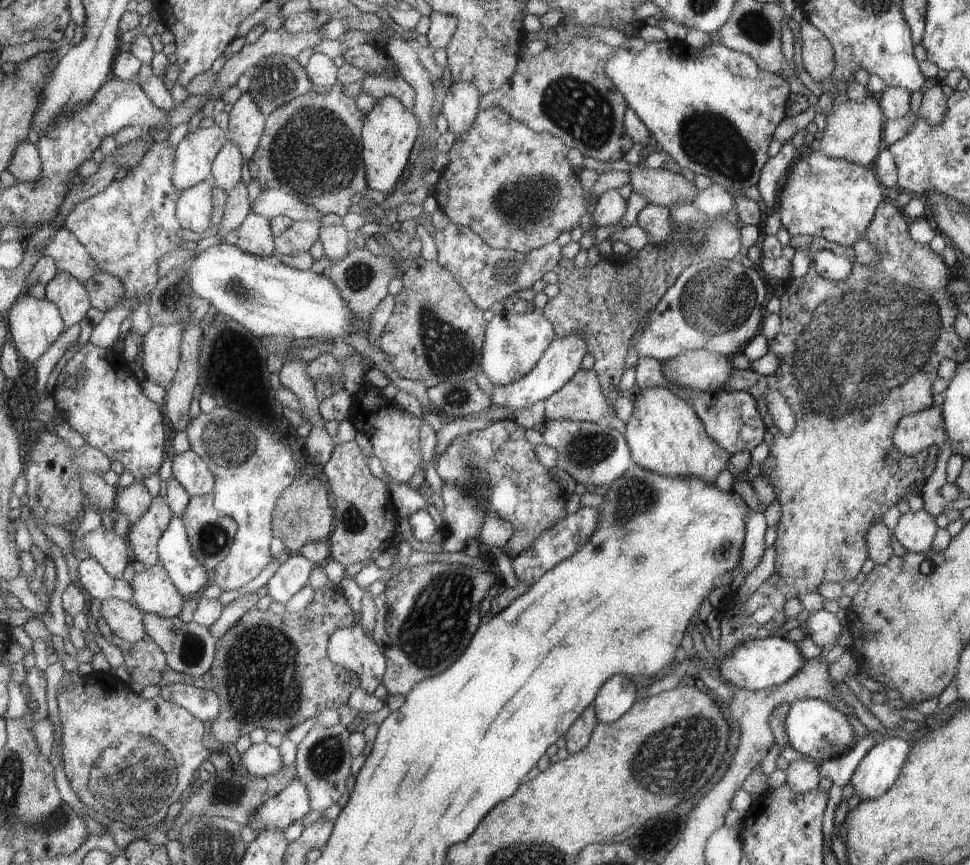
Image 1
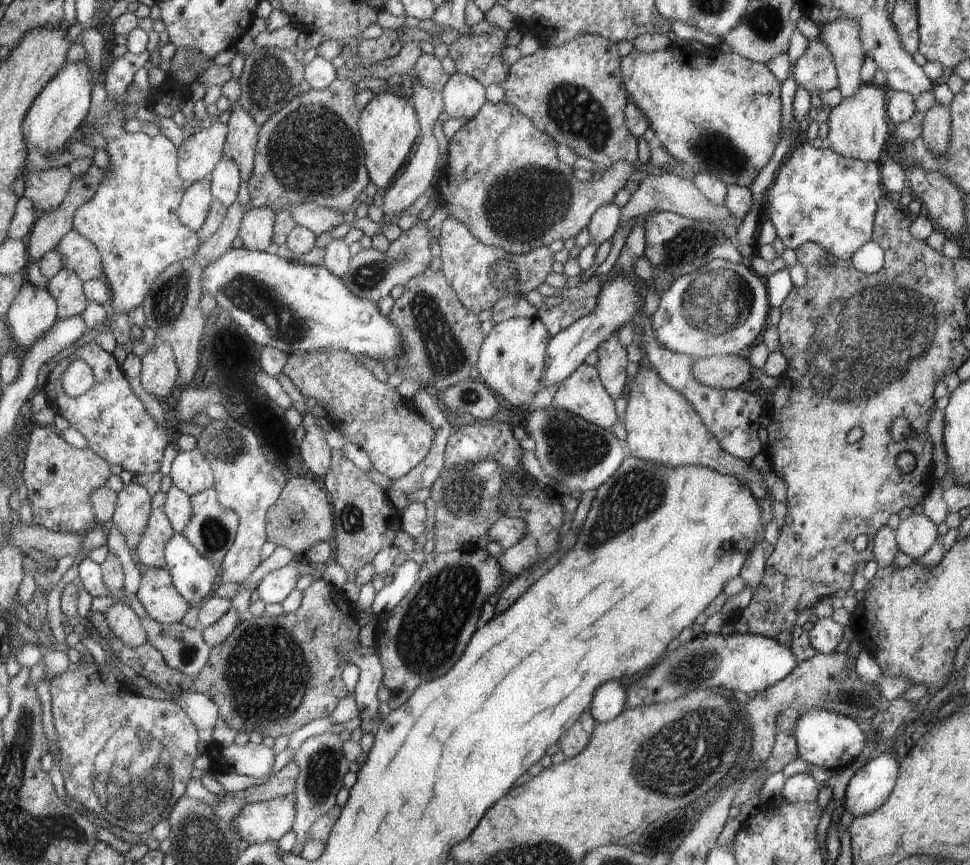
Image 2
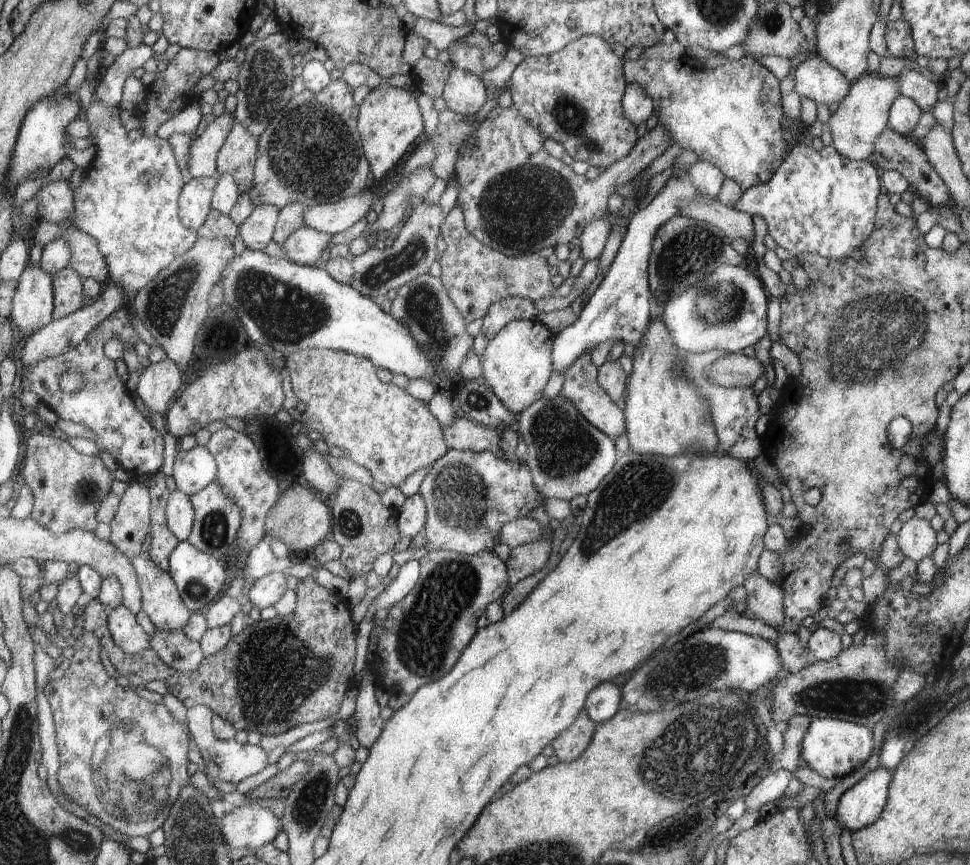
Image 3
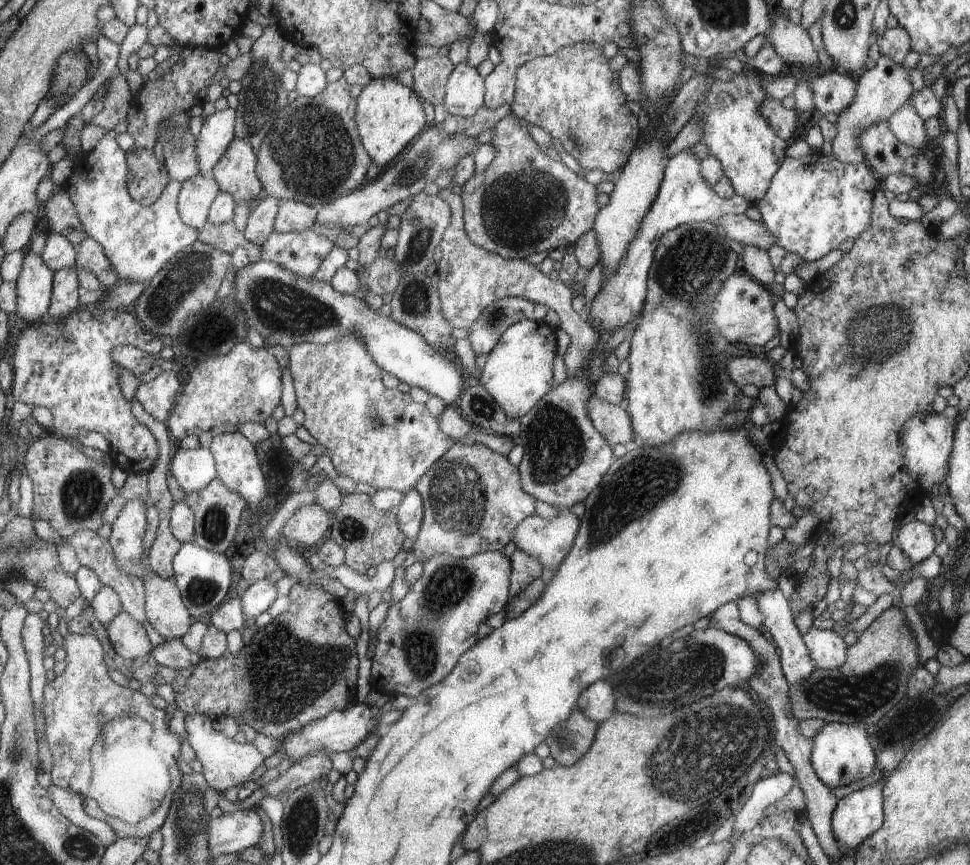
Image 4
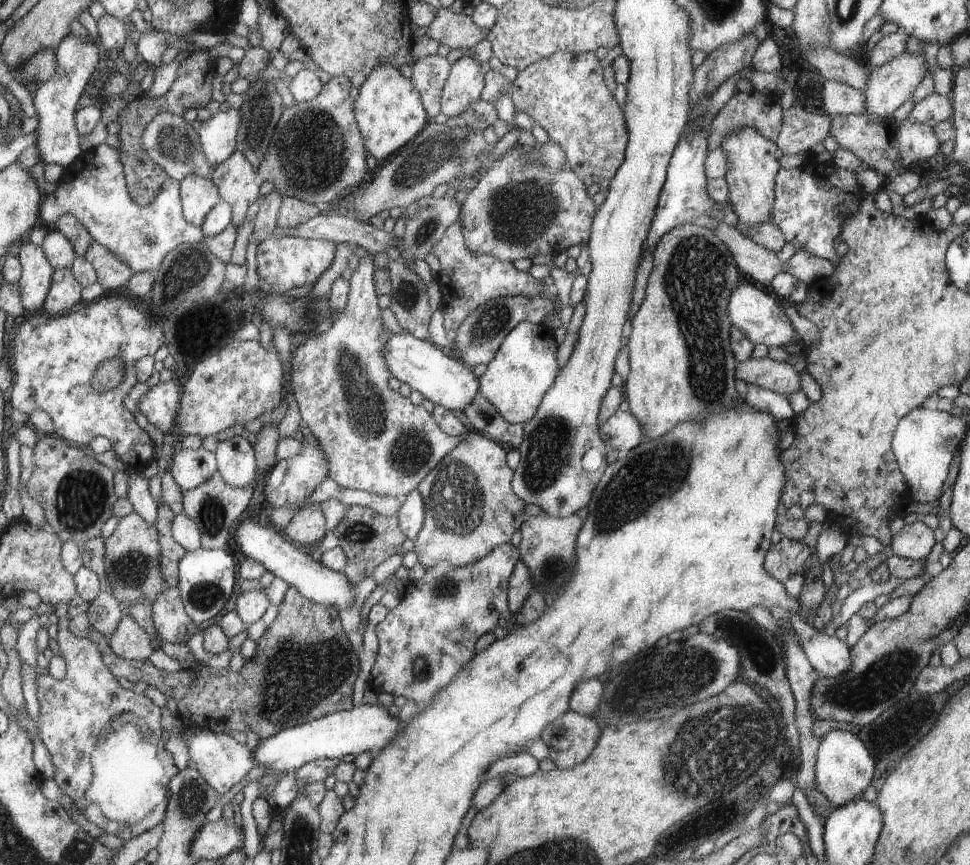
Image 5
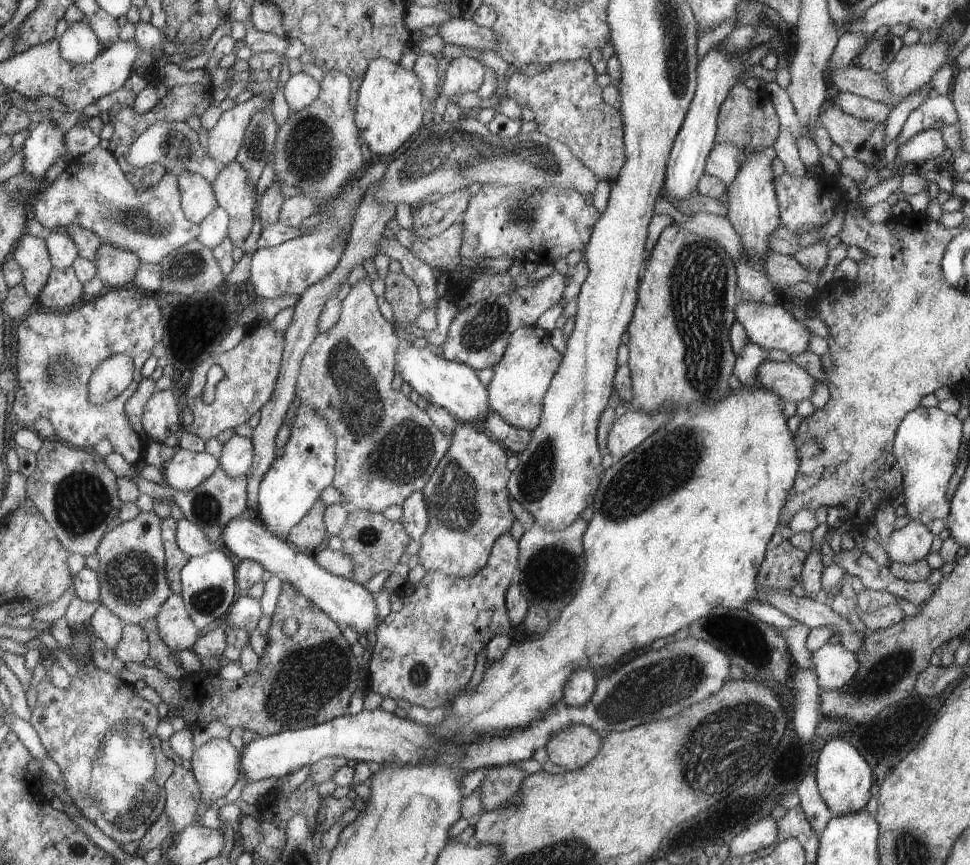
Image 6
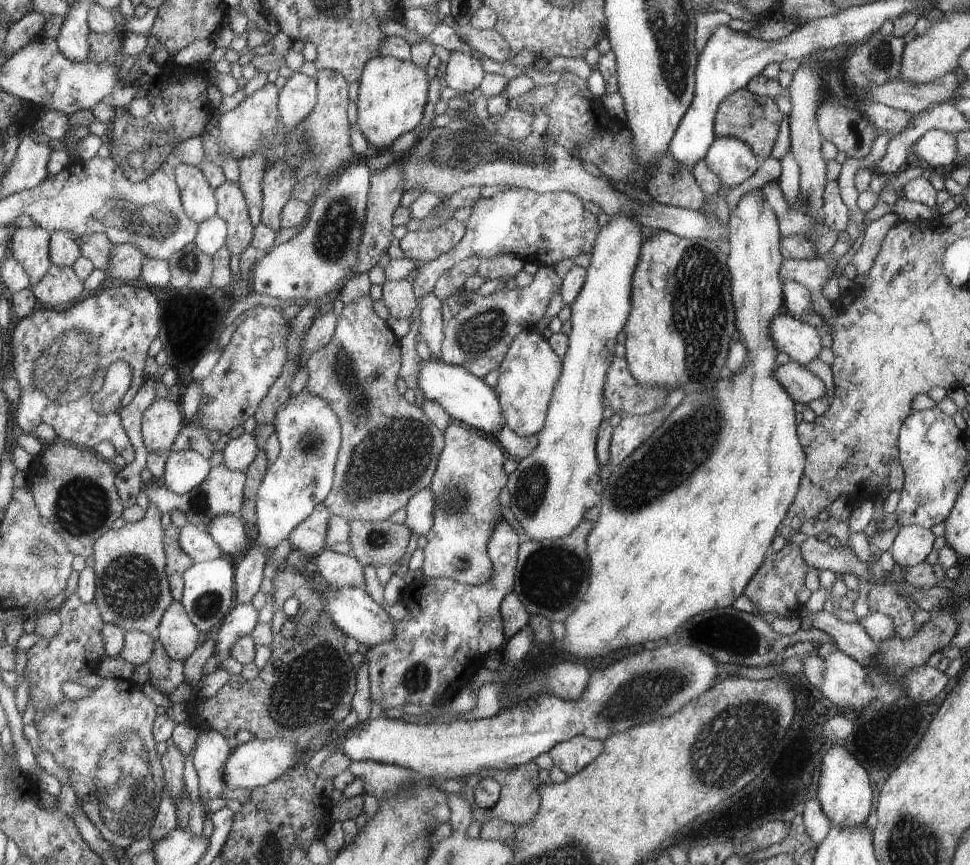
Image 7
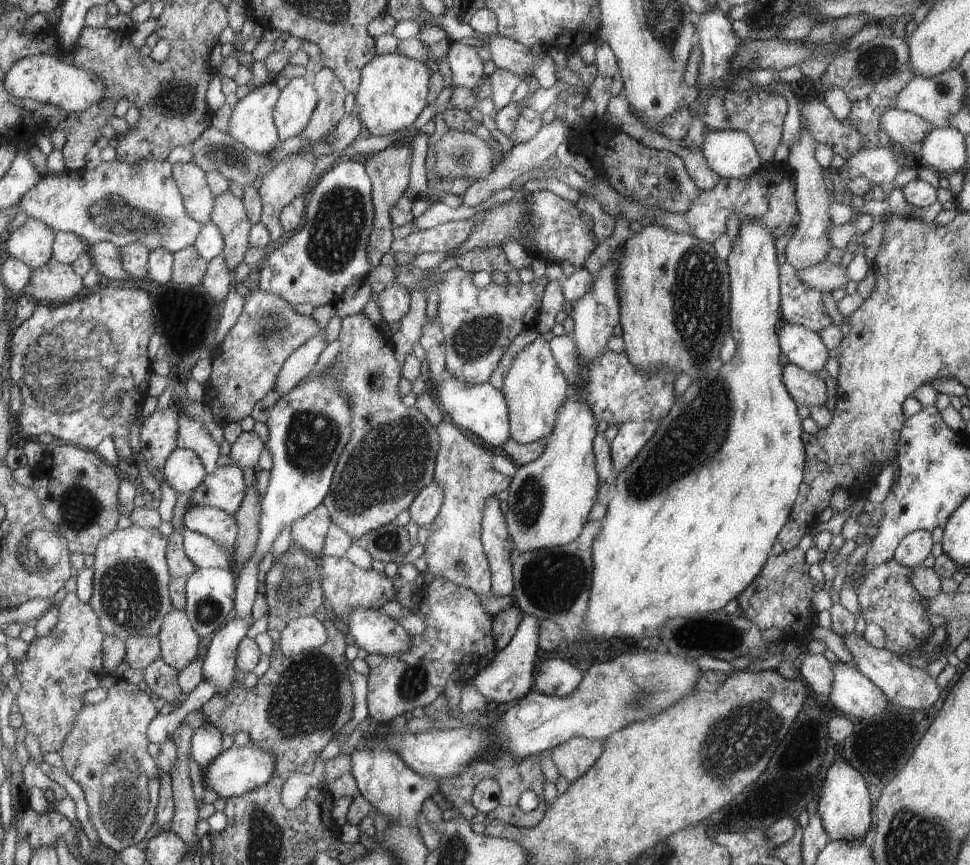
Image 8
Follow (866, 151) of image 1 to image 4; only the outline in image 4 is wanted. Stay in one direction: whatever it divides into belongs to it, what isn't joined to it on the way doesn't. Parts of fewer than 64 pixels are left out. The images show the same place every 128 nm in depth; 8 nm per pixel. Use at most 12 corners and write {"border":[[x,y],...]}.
{"border":[[882,55],[855,79],[832,155],[865,162],[859,132],[892,118],[915,92],[910,70]]}

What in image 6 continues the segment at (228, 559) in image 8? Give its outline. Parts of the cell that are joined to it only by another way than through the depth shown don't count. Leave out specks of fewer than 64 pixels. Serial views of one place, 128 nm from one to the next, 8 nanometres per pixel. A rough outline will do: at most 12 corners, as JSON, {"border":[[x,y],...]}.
{"border":[[177,522],[177,544],[190,558],[217,551],[202,529]]}

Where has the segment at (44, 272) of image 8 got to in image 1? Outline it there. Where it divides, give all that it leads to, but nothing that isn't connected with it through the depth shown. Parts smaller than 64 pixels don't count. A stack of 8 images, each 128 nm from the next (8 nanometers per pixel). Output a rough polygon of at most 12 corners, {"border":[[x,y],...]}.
{"border":[[59,271],[45,286],[66,327],[86,317],[92,298],[74,276]]}

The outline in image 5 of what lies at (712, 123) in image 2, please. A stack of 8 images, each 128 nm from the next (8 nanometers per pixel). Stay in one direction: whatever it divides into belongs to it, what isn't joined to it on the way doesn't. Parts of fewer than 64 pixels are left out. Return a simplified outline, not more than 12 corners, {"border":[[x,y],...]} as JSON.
{"border":[[754,127],[732,133],[728,204],[736,226],[770,222],[781,148]]}

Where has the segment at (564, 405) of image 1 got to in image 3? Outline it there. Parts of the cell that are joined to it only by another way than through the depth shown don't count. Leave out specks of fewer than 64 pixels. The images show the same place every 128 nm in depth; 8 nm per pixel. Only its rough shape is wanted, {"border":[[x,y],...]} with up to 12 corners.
{"border":[[590,353],[564,371],[560,395],[612,440],[625,413],[597,380]]}

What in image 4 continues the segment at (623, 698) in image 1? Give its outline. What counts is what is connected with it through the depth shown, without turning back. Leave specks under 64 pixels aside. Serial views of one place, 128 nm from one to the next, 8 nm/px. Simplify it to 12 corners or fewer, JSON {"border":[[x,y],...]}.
{"border":[[600,680],[581,692],[576,708],[599,724],[616,699]]}

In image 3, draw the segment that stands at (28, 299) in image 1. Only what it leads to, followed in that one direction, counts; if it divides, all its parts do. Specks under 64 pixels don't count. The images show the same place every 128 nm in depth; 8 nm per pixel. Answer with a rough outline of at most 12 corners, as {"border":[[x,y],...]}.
{"border":[[29,262],[9,318],[31,335],[54,320],[53,277]]}

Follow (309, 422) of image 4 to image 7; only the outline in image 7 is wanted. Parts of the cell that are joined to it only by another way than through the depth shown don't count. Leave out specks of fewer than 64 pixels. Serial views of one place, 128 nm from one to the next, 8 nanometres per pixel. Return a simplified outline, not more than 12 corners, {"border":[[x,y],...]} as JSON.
{"border":[[369,297],[345,305],[304,389],[342,416],[326,508],[388,521],[445,435],[396,390]]}

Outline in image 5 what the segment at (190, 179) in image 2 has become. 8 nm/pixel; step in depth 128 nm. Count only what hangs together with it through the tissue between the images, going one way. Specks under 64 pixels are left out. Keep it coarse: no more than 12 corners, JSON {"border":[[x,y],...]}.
{"border":[[242,109],[218,111],[199,141],[212,166],[235,151]]}

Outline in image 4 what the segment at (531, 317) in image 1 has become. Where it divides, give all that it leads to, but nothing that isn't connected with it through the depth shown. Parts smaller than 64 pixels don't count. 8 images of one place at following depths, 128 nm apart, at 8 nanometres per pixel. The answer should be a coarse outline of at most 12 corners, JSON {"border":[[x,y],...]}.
{"border":[[523,320],[487,356],[479,383],[510,418],[553,390],[556,339]]}

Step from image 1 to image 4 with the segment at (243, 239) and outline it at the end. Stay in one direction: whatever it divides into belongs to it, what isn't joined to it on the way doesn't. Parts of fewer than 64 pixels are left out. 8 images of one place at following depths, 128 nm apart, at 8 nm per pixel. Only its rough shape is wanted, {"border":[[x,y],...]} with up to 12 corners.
{"border":[[280,200],[254,203],[243,235],[261,246],[275,231]]}

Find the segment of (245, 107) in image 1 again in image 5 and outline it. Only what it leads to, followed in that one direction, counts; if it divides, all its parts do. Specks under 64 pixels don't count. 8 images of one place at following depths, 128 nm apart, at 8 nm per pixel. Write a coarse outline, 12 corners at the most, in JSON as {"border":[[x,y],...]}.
{"border":[[235,150],[210,179],[232,207],[231,225],[246,222],[261,196],[257,170]]}

